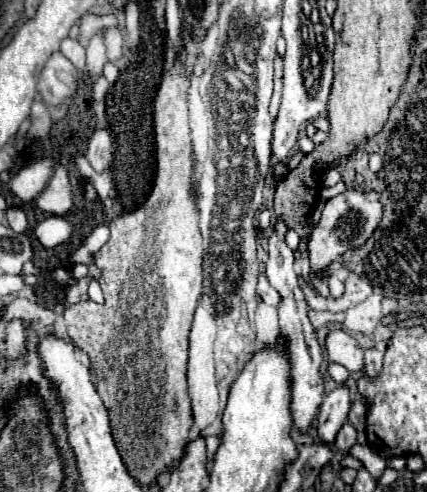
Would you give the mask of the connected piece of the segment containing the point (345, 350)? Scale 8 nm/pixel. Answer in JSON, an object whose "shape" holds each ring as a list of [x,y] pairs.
{"shape":[[[339,328],[331,330],[327,334],[325,348],[327,348],[329,362],[341,364],[351,372],[363,370],[363,348],[357,344],[357,340],[351,334],[347,334]]]}

